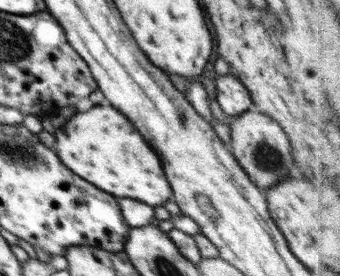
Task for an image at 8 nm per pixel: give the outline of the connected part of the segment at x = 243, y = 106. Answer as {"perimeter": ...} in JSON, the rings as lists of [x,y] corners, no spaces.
{"perimeter":[[[234,75],[217,76],[217,104],[223,113],[232,119],[254,108],[249,91]]]}

